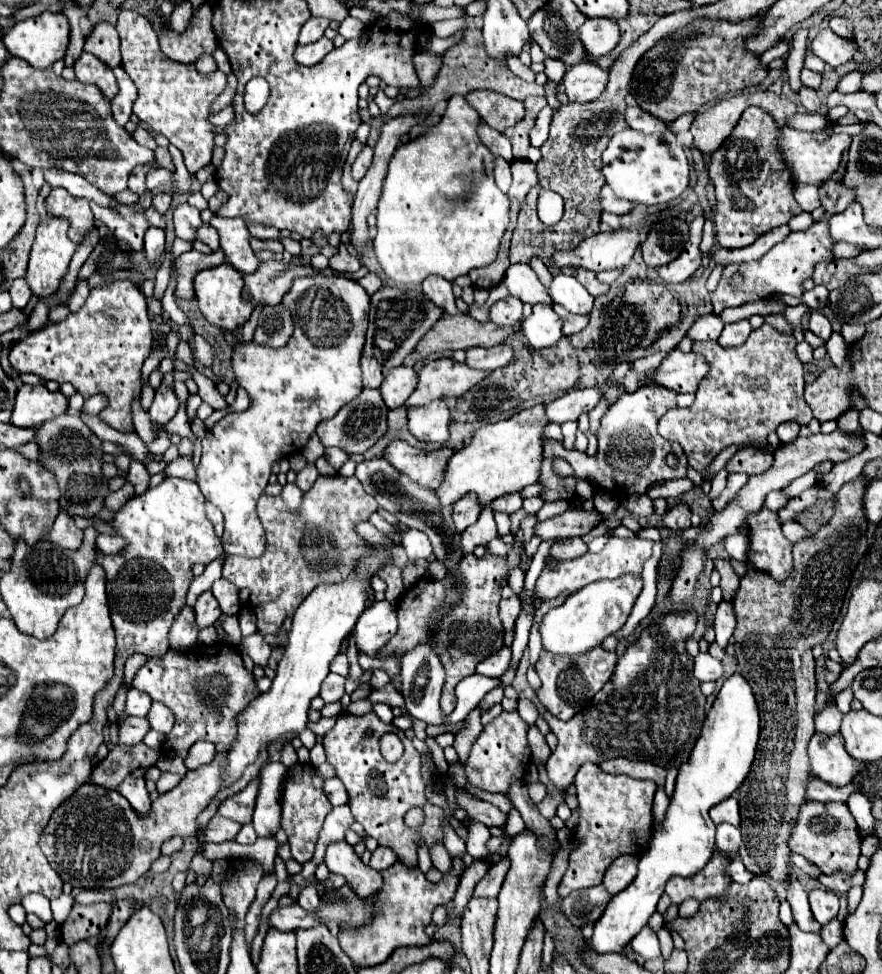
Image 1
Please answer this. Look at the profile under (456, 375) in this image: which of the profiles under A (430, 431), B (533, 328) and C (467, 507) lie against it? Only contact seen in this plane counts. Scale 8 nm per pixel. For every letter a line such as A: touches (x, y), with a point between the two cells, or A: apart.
A: touches (426, 404)
B: apart
C: apart

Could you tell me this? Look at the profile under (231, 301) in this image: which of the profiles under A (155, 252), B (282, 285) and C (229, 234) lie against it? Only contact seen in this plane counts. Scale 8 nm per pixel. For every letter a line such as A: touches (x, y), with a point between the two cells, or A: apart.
A: apart
B: touches (242, 291)
C: touches (234, 267)

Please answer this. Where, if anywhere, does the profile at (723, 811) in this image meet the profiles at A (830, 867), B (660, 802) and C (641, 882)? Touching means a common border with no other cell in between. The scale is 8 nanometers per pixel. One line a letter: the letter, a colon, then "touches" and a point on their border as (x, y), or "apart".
A: apart
B: apart
C: touches (714, 805)

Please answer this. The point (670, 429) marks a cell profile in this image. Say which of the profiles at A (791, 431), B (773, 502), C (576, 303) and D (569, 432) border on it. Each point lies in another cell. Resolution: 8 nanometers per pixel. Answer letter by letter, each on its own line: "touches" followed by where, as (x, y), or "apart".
A: touches (787, 421)
B: apart
C: apart
D: apart

